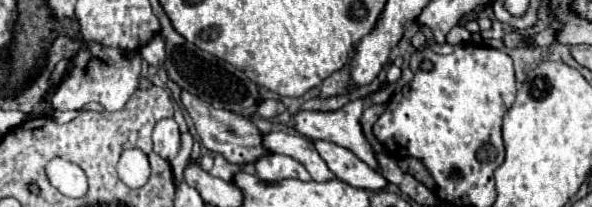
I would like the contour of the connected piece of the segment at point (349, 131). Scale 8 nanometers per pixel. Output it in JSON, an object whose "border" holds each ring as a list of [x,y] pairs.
{"border":[[[354,100],[336,112],[298,112],[294,116],[296,130],[310,140],[328,140],[348,148],[370,168],[376,168],[380,172],[372,146],[368,140],[364,140],[364,132],[360,128],[364,104],[366,100]]]}

